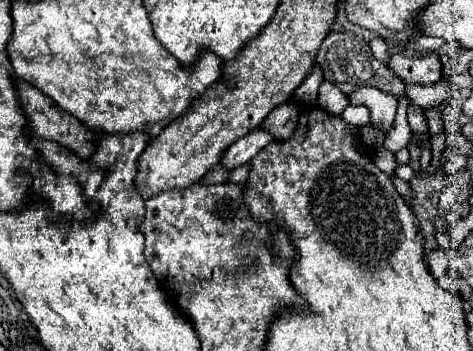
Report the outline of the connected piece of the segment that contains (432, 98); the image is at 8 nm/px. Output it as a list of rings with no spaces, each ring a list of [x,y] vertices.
[[[405,84],[405,94],[409,102],[415,105],[421,105],[426,108],[427,105],[438,105],[447,99],[451,94],[447,84],[429,84],[429,86],[417,86],[417,84]]]

